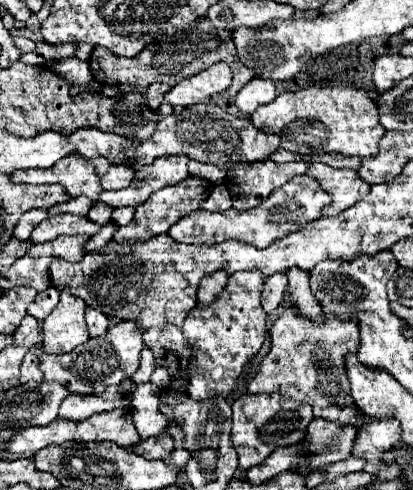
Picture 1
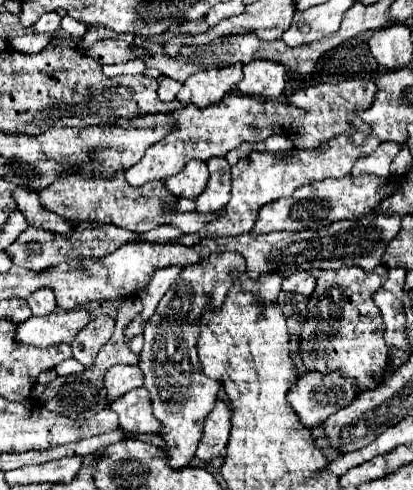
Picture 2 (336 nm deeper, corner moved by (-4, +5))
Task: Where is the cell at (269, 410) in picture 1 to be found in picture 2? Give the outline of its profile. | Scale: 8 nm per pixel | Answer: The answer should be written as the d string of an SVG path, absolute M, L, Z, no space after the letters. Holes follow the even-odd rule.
M310 371L310 373L304 373L290 387L286 399L290 401L290 405L292 405L294 413L298 415L300 423L304 423L304 427L312 429L316 425L322 425L338 409L352 403L356 399L356 385L352 383L352 379L344 379L340 373L316 373L316 371Z

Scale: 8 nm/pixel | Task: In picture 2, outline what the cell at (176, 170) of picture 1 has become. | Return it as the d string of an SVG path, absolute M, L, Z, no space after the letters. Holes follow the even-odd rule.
M192 161L184 167L184 171L164 179L164 187L168 187L168 191L178 199L180 197L196 199L196 195L204 191L206 183L208 183L208 167L204 161Z

